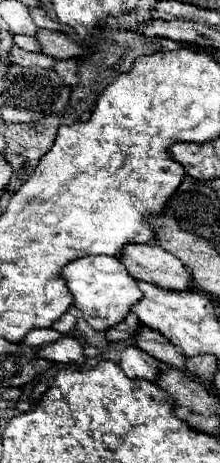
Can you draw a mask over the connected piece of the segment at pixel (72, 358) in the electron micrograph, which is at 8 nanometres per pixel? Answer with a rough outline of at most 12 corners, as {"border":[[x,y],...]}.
{"border":[[63,336],[37,350],[49,362],[83,364],[83,344]]}

